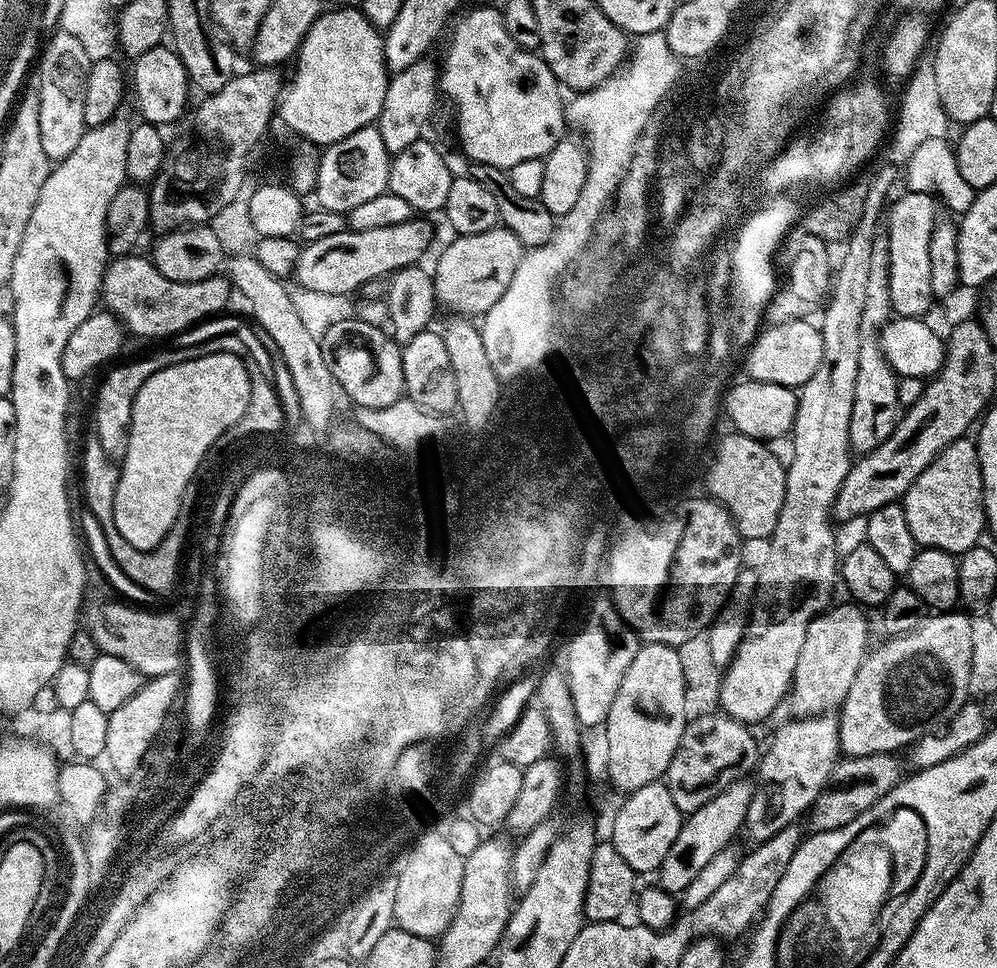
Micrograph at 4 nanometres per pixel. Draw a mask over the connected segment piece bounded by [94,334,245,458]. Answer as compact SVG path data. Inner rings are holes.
M229 334L220 336L216 340L208 340L202 344L189 344L187 346L176 346L173 352L160 352L157 356L144 356L141 360L132 360L129 364L117 363L112 373L100 384L96 392L96 428L94 434L98 442L102 442L102 450L110 457L123 457L128 445L128 427L132 417L134 398L138 390L142 390L142 382L150 378L158 370L162 370L168 364L177 364L183 360L192 360L195 356L202 356L205 352L233 352L236 356L243 357L244 340L243 335Z

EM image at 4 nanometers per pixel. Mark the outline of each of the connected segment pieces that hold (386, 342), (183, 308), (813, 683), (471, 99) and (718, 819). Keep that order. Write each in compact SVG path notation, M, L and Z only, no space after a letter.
M353 318L330 325L318 339L322 346L322 358L326 358L326 366L330 366L333 381L338 385L339 391L341 388L353 400L356 408L394 406L394 402L398 402L405 395L402 348L383 327Z
M147 255L117 256L104 269L104 280L100 283L100 297L103 307L111 312L121 325L129 333L136 336L172 336L175 337L193 324L201 320L209 319L217 314L223 313L228 304L228 299L234 296L234 289L231 281L224 274L207 276L198 282L174 282L166 278L166 274L159 272Z
M847 603L825 609L807 626L788 695L788 707L797 719L837 711L844 704L858 667L868 653L868 622L864 610L855 603Z
M499 7L472 8L466 12L455 17L450 28L452 41L444 52L444 62L439 65L439 91L443 99L445 96L452 100L456 107L456 132L460 135L461 150L469 156L469 161L505 170L518 166L518 162L543 160L565 135L566 96L560 81L543 55L518 46L506 34L504 13Z
M741 778L726 786L722 794L710 798L710 802L706 802L706 806L697 812L687 813L678 830L678 838L674 838L674 846L670 846L666 858L659 866L659 883L667 892L683 894L686 886L690 886L690 882L694 882L694 878L698 878L698 873L706 867L706 862L710 862L718 850L729 847L736 835L741 835L753 787L751 779Z

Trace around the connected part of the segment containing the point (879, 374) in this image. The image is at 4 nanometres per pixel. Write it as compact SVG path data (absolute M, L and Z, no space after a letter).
M861 339L858 354L858 378L854 382L854 406L850 410L850 448L853 453L873 452L890 434L894 434L896 421L902 412L902 405L896 385L898 377L880 351L875 339Z

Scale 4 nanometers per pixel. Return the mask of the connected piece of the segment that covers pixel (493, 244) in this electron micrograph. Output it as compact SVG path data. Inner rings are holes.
M503 226L486 230L482 234L456 236L444 248L444 253L436 260L434 279L436 282L436 303L441 309L449 308L449 313L465 318L480 318L484 313L506 294L506 286L510 286L510 278L514 278L514 270L518 270L518 262L522 255L520 239Z

